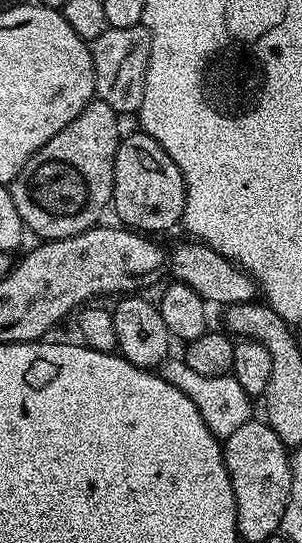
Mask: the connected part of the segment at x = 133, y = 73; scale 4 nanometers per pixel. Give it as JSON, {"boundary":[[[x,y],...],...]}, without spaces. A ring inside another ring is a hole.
{"boundary":[[[144,25],[136,27],[106,27],[99,37],[91,40],[95,65],[95,95],[100,102],[111,105],[118,116],[136,116],[143,105],[143,89],[147,65],[151,57],[151,37]]]}

